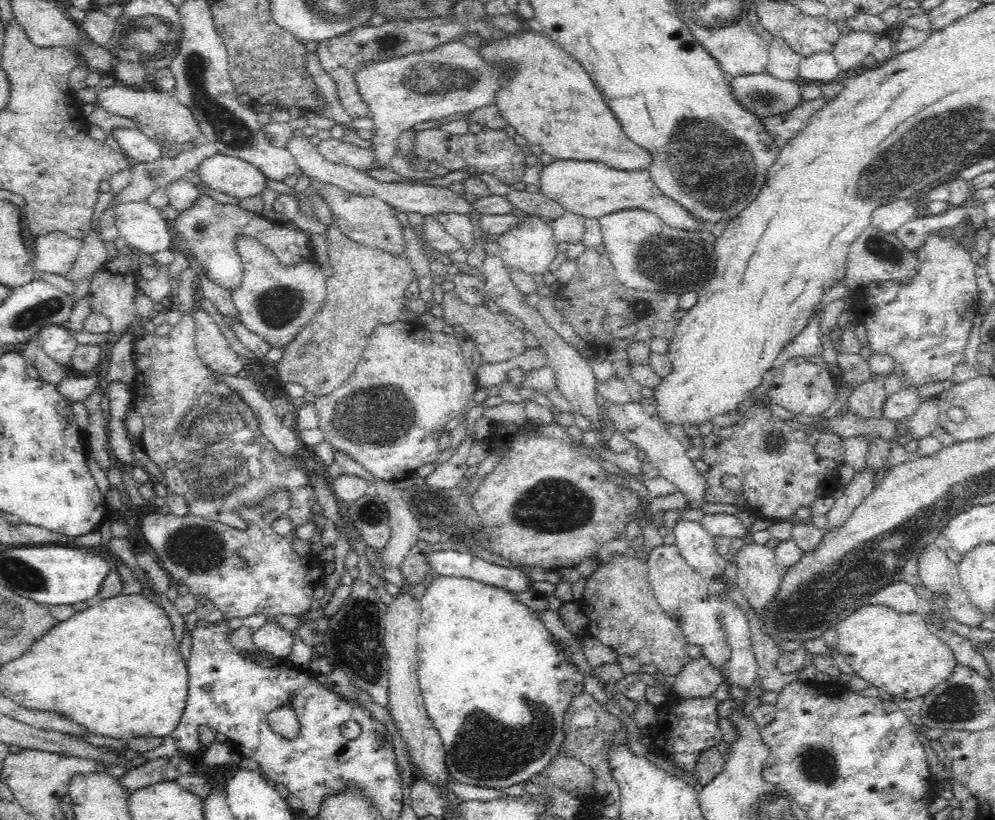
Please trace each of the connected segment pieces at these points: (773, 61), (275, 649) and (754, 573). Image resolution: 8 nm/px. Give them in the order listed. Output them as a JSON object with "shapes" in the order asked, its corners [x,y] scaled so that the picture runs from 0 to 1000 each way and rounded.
{"shapes":[[[[777,46],[773,51],[773,74],[769,88],[784,98],[800,98],[806,72],[807,68],[798,63],[789,49]]],[[[265,760],[253,774],[258,793],[268,795],[278,804],[289,801],[294,788],[293,780],[293,771],[287,770],[279,760]]],[[[757,660],[756,663],[749,663],[741,672],[737,685],[740,687],[743,721],[758,741],[763,754],[770,739],[776,735],[777,727],[780,727],[780,722],[784,720],[786,691],[780,685],[779,671]]]]}

